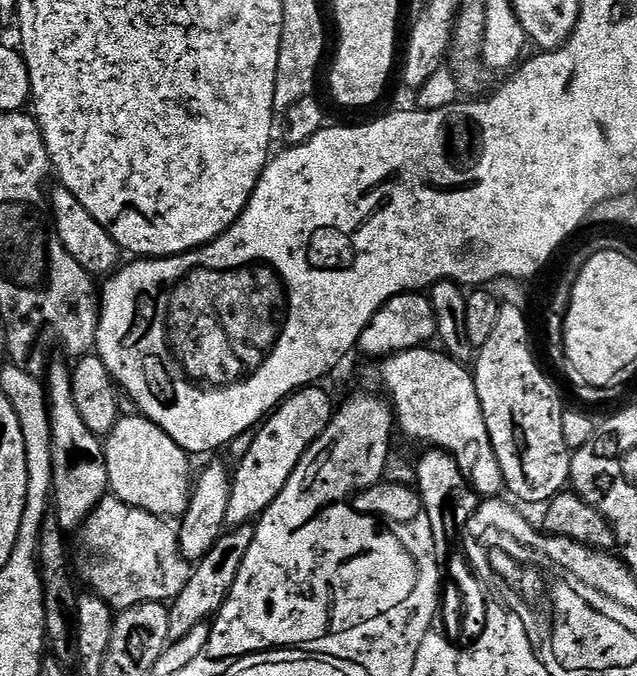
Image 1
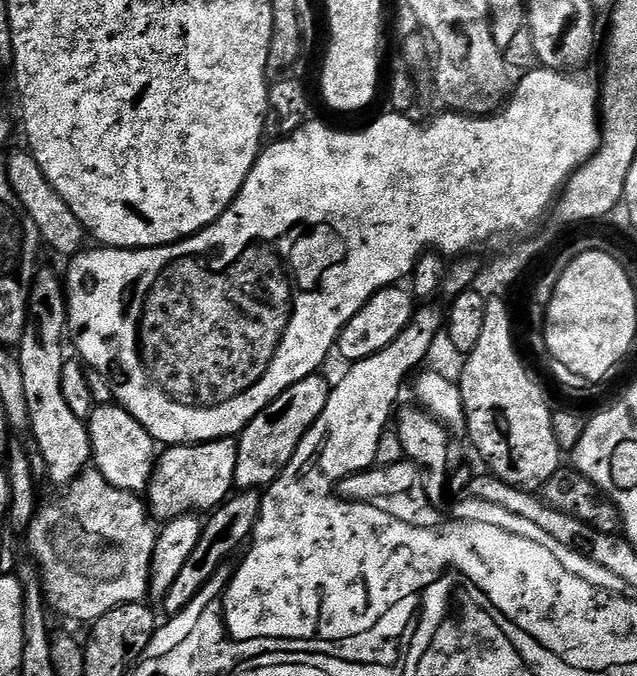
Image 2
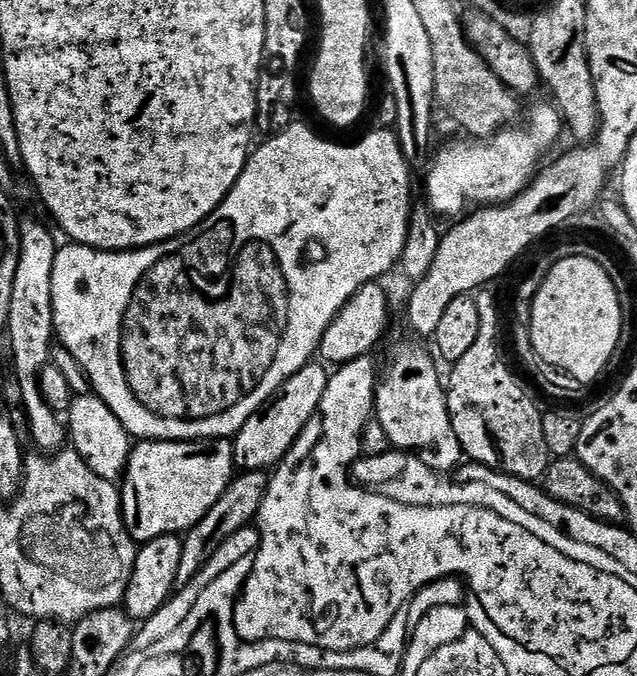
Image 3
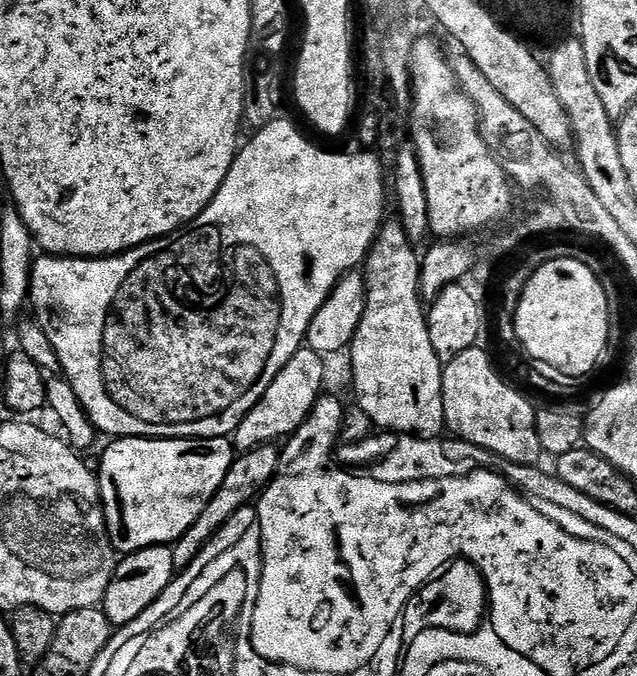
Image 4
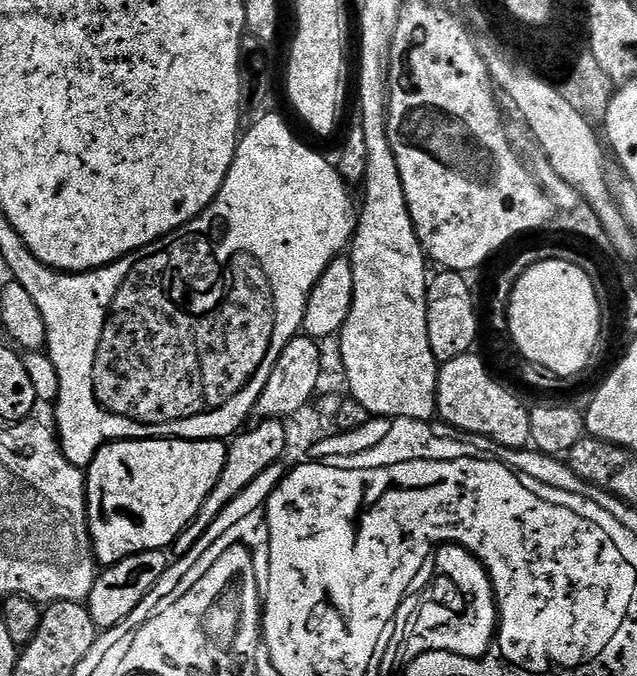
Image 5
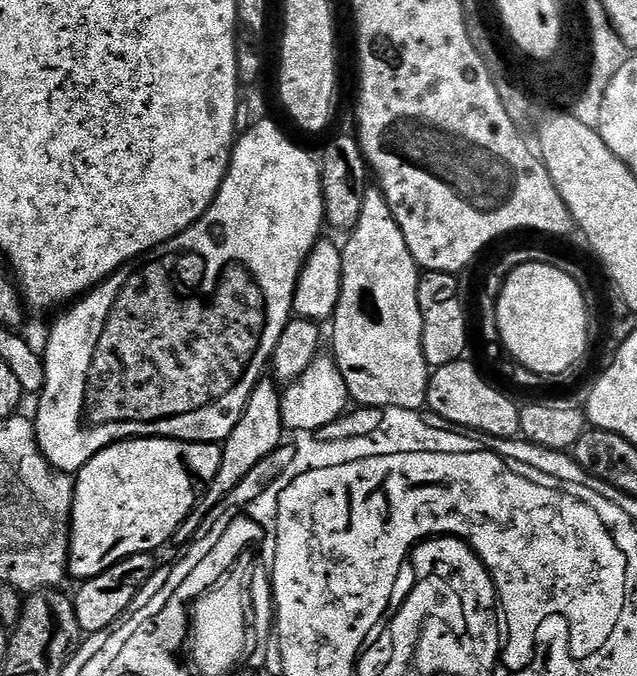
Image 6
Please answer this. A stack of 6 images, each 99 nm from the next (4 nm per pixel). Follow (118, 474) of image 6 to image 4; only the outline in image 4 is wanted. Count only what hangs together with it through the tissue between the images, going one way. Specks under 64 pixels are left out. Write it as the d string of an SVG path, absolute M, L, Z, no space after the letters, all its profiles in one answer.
M126 436L113 439L109 444L112 445L105 450L98 467L100 501L104 507L108 536L120 554L137 552L155 544L175 544L186 530L190 530L190 526L194 526L194 522L198 522L198 514L206 510L218 486L222 486L222 478L226 478L234 459L233 441L226 436L209 440Z

